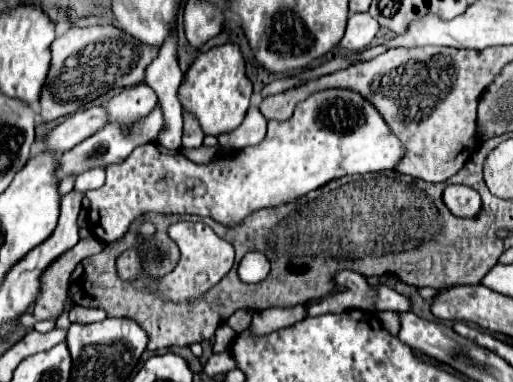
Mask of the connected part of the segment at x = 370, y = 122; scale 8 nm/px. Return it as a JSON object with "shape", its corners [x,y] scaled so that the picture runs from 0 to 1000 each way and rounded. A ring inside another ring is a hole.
{"shape":[[[630,236],[606,246],[591,262],[571,304],[556,319],[524,314],[520,356],[509,377],[470,387],[462,398],[431,398],[407,429],[380,429],[365,419],[349,393],[318,387],[310,372],[290,372],[263,387],[240,424],[209,435],[209,471],[197,492],[173,497],[166,513],[173,524],[173,586],[181,592],[181,613],[201,634],[232,628],[251,586],[283,555],[314,555],[314,560],[380,560],[407,565],[435,592],[470,586],[489,555],[544,539],[587,518],[591,508],[637,482],[641,471],[676,461],[676,455],[715,455],[766,440],[786,408],[786,387],[778,387],[778,366],[762,356],[750,314],[712,267],[700,246],[676,236]],[[384,492],[396,492],[396,508]]]}

